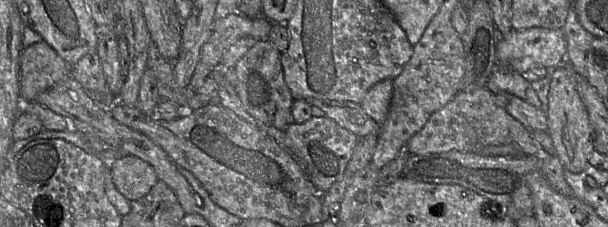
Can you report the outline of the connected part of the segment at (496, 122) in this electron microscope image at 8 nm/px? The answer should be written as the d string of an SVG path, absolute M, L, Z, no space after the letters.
M487 88L460 91L443 108L434 112L423 128L406 145L410 154L425 155L448 151L480 152L488 146L516 145L521 154L541 155L541 147L532 132L497 103Z

